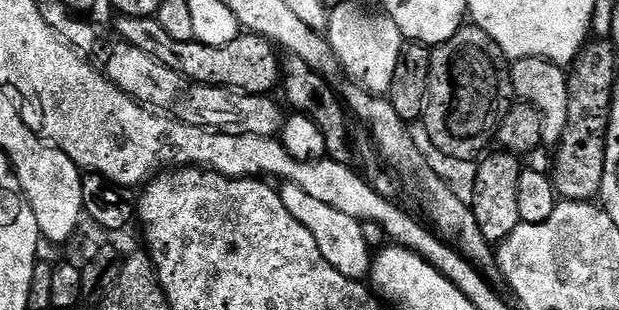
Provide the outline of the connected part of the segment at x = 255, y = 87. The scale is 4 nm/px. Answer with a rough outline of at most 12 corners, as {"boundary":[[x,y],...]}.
{"boundary":[[120,18],[128,47],[206,87],[267,95],[281,83],[268,39],[173,41],[158,18]]}

